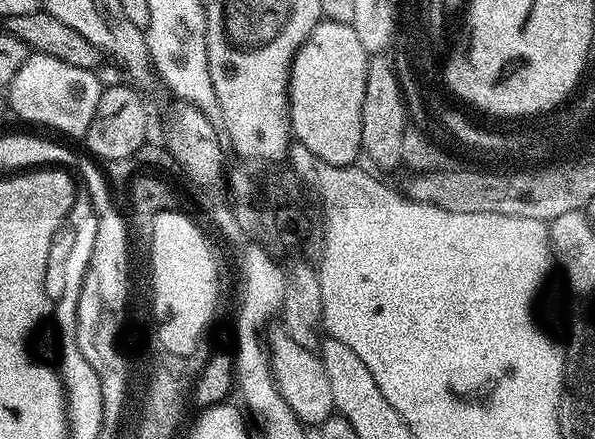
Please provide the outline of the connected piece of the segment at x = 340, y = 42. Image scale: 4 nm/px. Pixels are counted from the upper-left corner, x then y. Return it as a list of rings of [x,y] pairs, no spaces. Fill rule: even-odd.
[[[327,19],[314,26],[312,33],[290,66],[290,130],[320,161],[349,167],[362,155],[362,106],[368,73],[368,53],[348,23]]]

